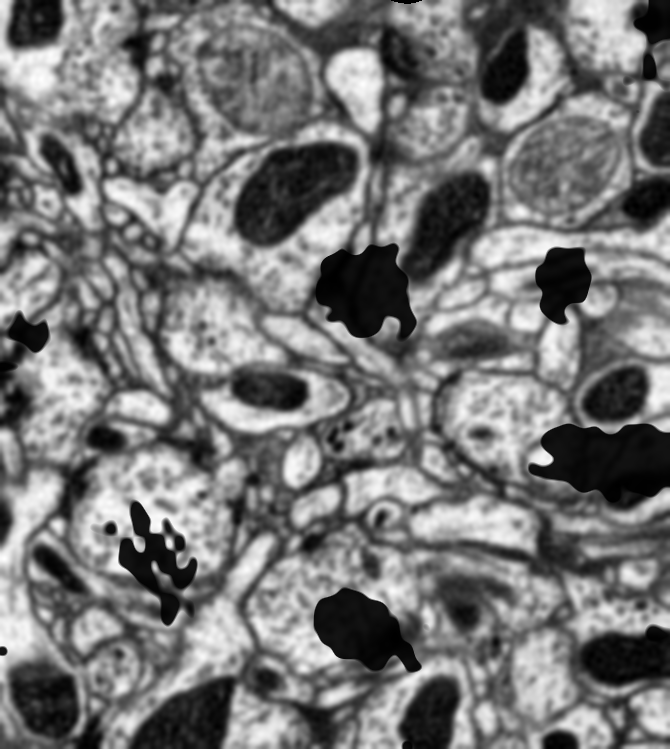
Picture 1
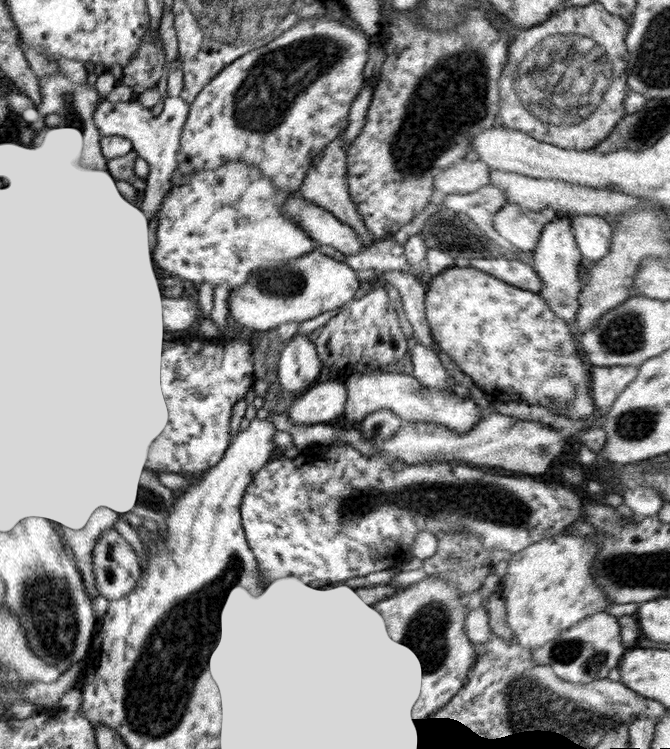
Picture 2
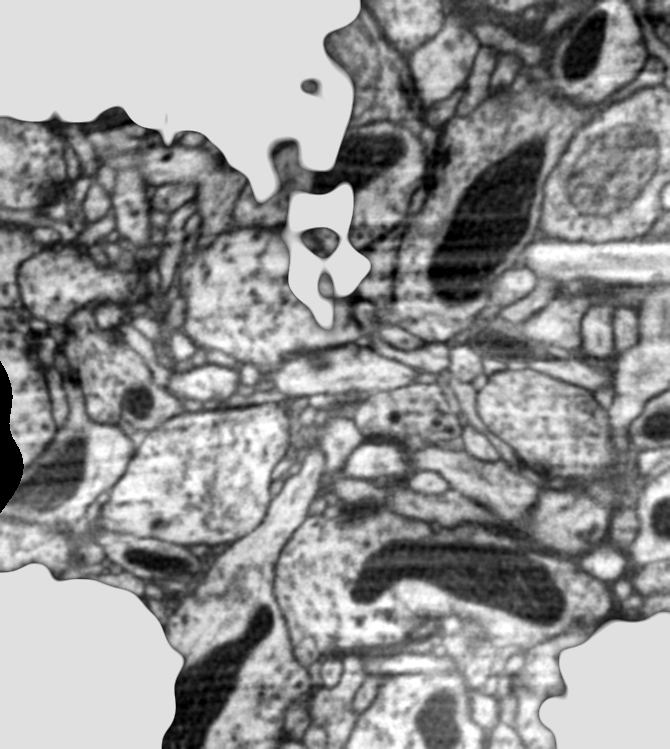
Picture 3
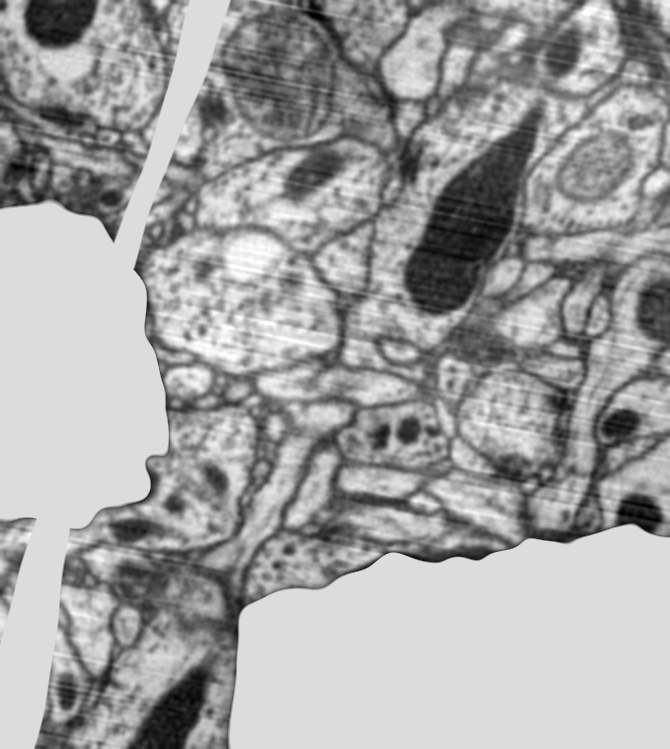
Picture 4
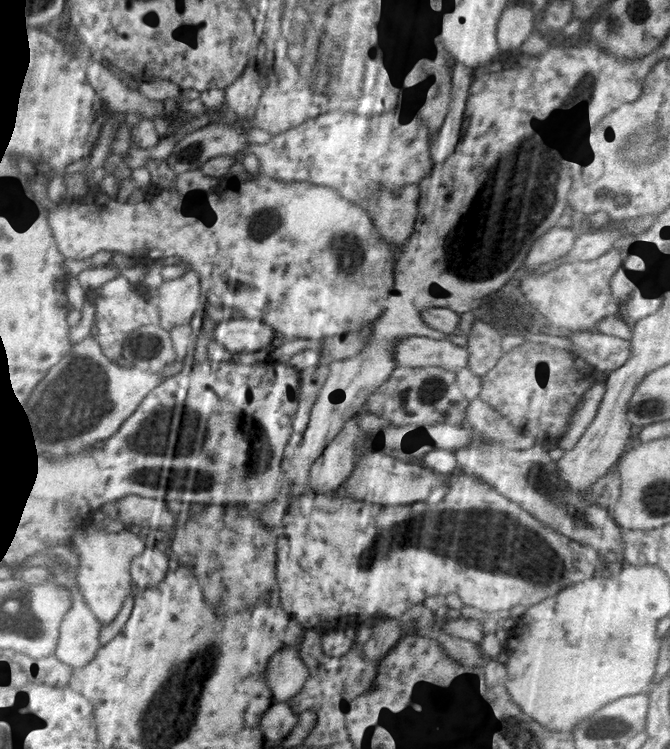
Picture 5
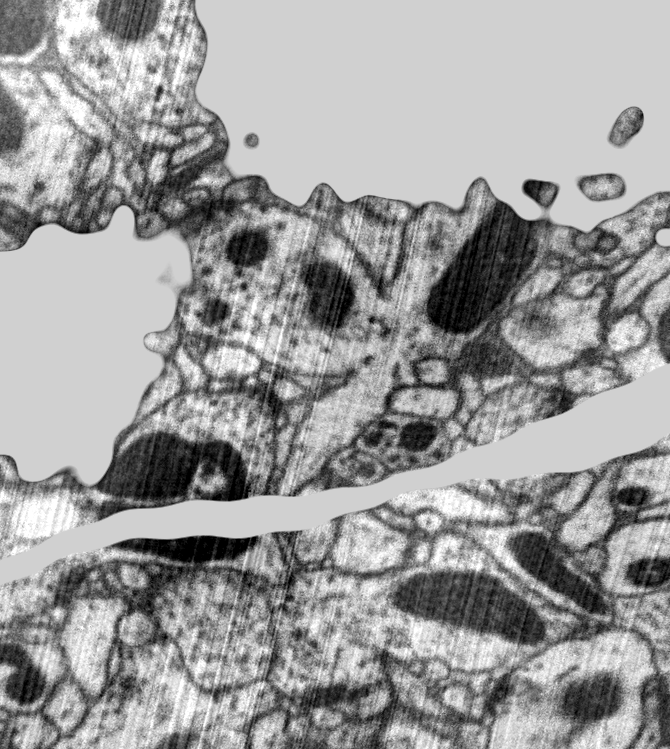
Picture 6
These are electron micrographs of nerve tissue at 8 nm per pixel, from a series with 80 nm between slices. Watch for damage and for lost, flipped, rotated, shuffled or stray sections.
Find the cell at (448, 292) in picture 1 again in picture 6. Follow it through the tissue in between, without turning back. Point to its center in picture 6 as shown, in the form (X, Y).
(545, 281)

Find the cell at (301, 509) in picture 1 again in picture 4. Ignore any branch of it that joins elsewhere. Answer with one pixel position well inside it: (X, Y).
(357, 480)

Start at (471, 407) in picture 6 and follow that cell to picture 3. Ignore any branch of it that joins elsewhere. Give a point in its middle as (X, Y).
(466, 363)

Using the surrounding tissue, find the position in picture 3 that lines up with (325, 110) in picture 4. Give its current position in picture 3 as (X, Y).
(364, 97)

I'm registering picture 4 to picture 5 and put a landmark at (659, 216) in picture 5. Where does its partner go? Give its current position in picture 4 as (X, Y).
(607, 234)

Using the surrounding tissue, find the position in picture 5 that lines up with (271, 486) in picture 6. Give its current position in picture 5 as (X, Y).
(289, 451)

